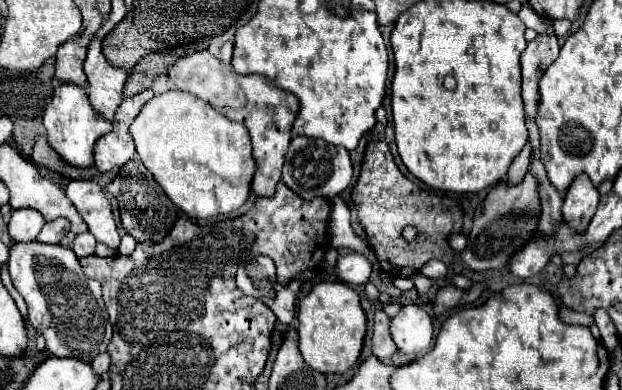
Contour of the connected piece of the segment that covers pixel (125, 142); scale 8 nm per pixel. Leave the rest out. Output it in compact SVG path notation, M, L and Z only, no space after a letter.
M152 88L124 98L124 102L120 104L120 108L116 110L116 116L112 120L114 130L102 138L98 138L96 146L94 146L94 166L102 172L112 170L114 166L124 166L128 160L134 158L136 146L130 138L130 124L134 122L134 118L138 116L138 112L142 110L142 106L154 96Z

